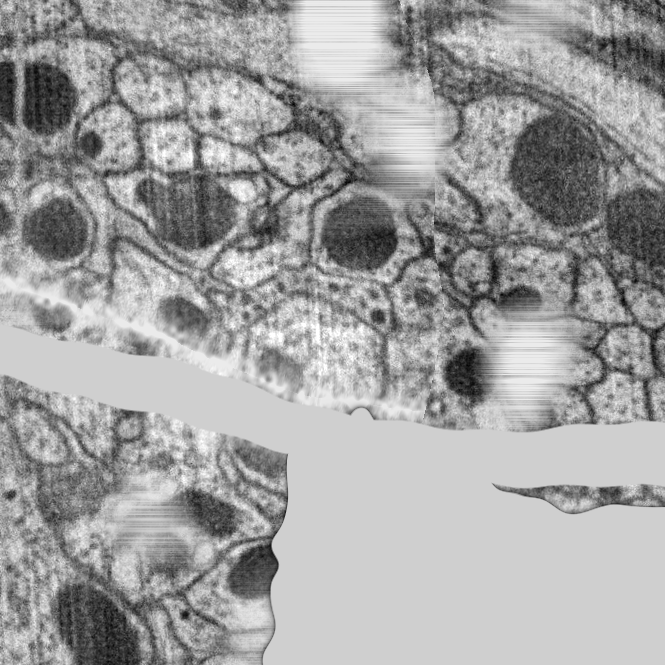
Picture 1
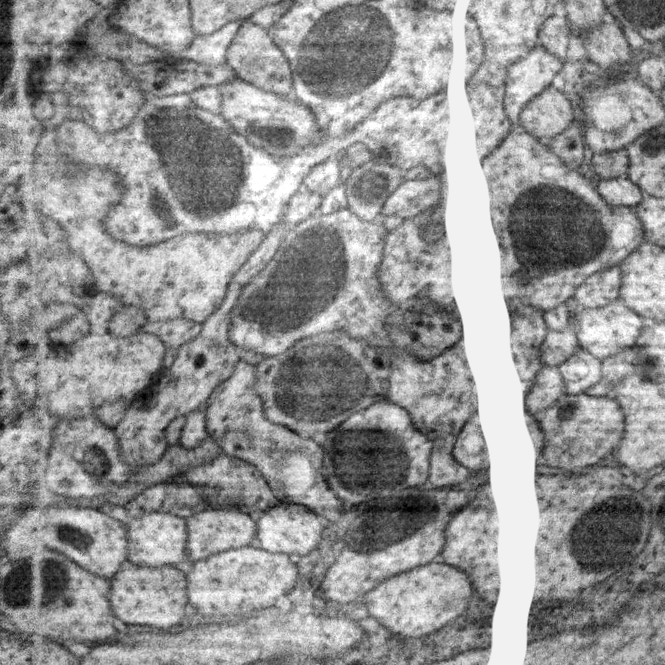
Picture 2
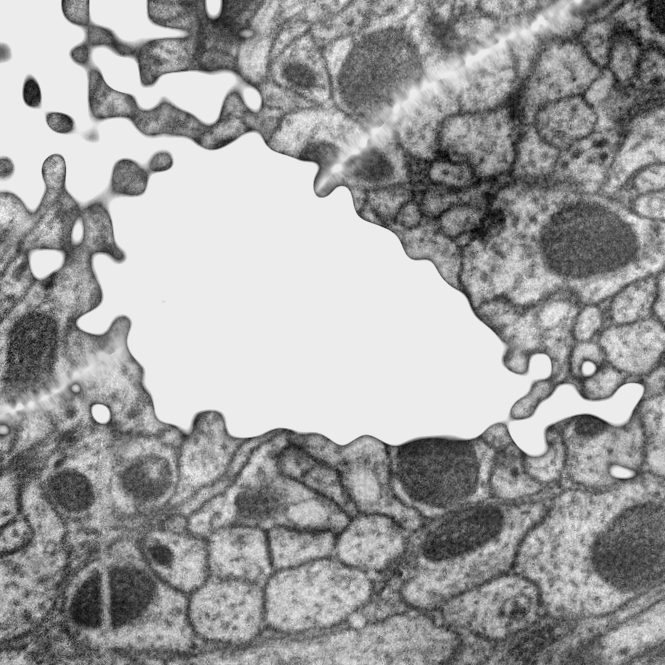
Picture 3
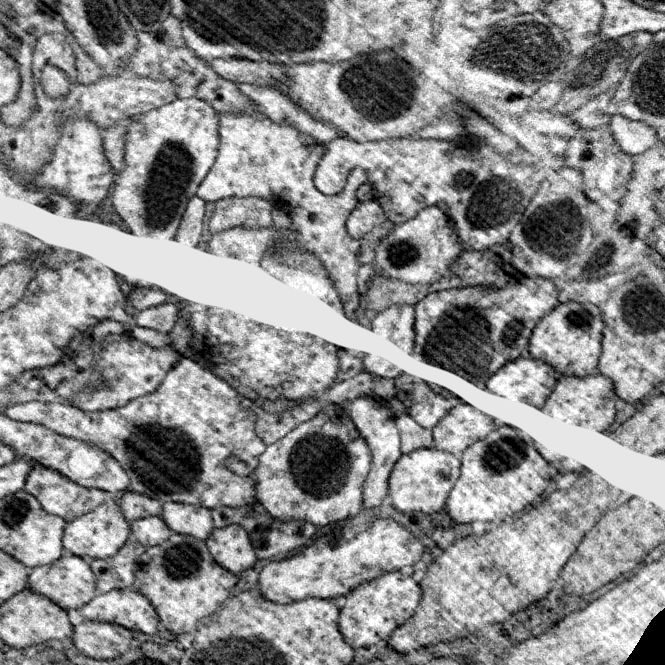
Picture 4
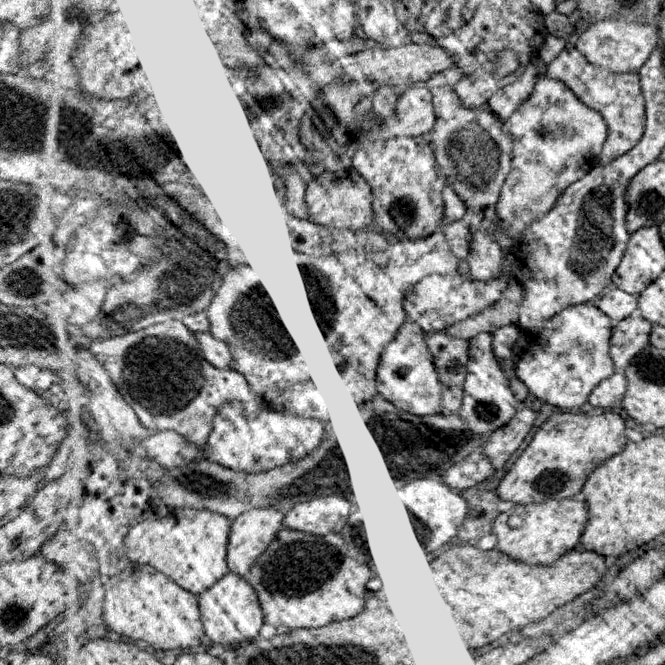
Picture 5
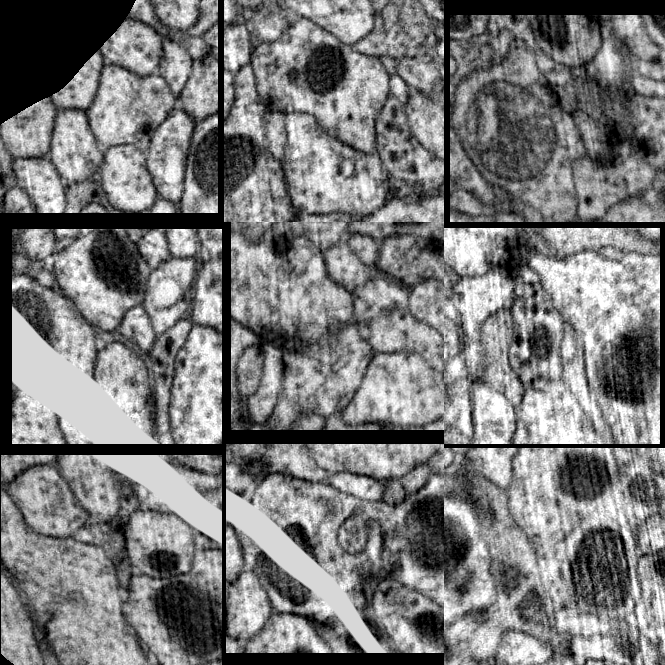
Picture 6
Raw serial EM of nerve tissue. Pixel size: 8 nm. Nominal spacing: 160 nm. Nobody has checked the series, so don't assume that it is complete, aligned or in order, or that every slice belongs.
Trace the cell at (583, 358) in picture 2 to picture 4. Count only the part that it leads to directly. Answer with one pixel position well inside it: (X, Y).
(150, 532)

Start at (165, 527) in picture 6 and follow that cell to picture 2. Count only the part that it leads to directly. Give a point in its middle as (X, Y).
(293, 529)

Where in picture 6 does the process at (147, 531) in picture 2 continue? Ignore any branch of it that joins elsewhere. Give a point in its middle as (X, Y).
(247, 609)

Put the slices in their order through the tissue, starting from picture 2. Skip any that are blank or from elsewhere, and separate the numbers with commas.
2, 3, 1, 4, 6, 5

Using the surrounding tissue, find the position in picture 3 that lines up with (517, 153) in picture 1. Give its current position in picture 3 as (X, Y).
(602, 566)

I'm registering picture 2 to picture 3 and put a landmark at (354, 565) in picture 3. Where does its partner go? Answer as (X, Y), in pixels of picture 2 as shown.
(288, 554)

